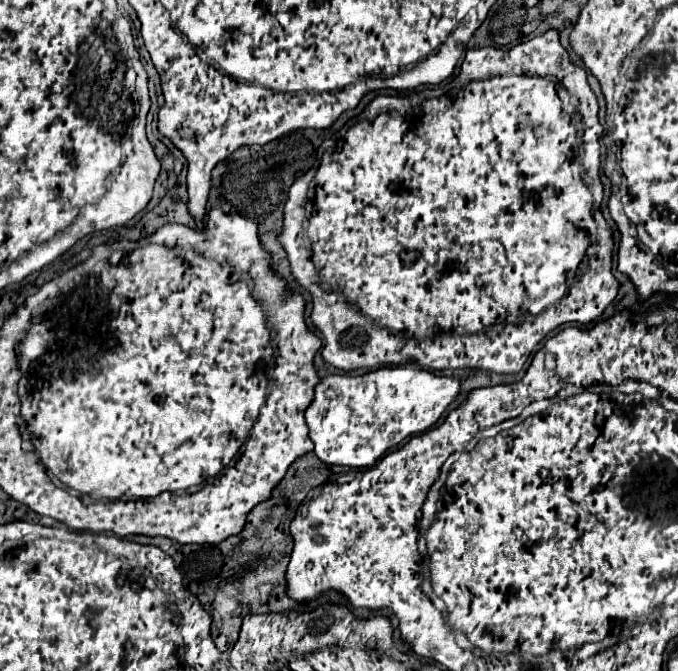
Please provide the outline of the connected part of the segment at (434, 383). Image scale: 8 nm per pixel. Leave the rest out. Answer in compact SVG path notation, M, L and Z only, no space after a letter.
M382 366L360 376L326 376L306 410L314 454L336 466L370 468L402 440L432 428L460 394L460 380L436 376L420 366Z

